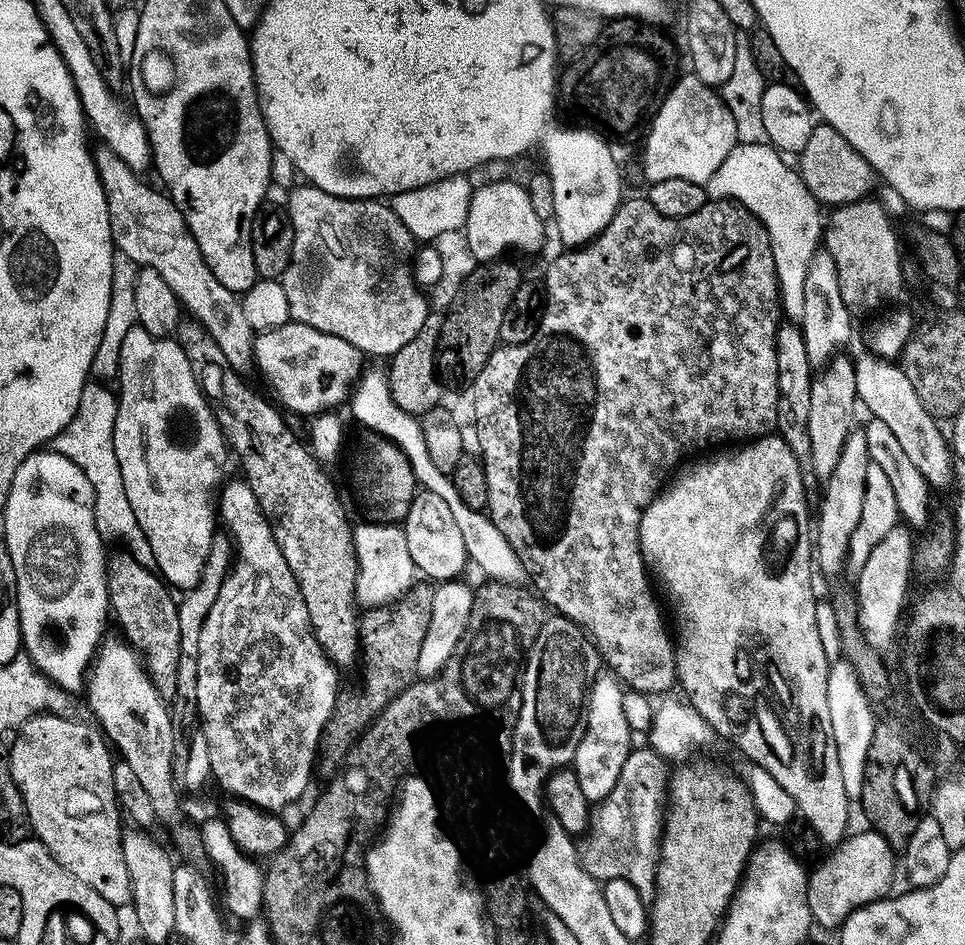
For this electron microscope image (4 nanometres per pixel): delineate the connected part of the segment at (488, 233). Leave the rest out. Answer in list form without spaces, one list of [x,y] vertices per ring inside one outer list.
[[[496,180],[473,191],[462,236],[468,239],[473,261],[487,262],[501,259],[511,248],[520,252],[538,251],[544,244],[544,228],[546,222],[533,209],[527,187],[512,180]]]

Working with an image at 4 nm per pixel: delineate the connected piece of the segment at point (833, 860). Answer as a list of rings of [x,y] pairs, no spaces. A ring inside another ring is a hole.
[[[875,830],[868,832],[856,832],[844,837],[839,844],[831,849],[832,852],[825,858],[824,864],[814,867],[808,874],[808,905],[813,921],[817,925],[824,924],[828,920],[828,904],[837,908],[840,914],[853,912],[856,908],[862,908],[865,904],[873,904],[876,900],[883,900],[893,891],[892,883],[898,880],[898,856],[897,853]]]

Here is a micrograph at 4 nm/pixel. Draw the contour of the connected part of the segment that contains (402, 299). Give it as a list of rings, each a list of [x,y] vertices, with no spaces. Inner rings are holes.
[[[307,182],[301,185],[301,188],[293,187],[289,194],[287,209],[294,226],[294,246],[290,266],[286,266],[279,279],[282,290],[286,290],[286,302],[290,302],[291,319],[326,334],[337,335],[361,354],[368,355],[369,352],[372,356],[392,357],[418,334],[418,330],[422,330],[422,322],[426,322],[430,311],[414,275],[414,237],[402,218],[394,214],[391,203],[383,199],[354,200],[350,196],[335,196]],[[348,250],[352,250],[352,262],[346,256]],[[346,274],[352,278],[352,298],[328,298],[336,294],[336,284],[340,286],[340,278]]]

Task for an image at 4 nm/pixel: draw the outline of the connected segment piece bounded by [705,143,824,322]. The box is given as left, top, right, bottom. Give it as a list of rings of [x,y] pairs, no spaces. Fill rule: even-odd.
[[[737,143],[707,180],[705,188],[709,199],[733,199],[763,223],[774,253],[783,311],[787,315],[789,312],[793,321],[800,322],[806,272],[823,237],[824,216],[820,214],[819,201],[810,194],[799,171],[791,169],[782,159],[783,155],[770,143]]]

